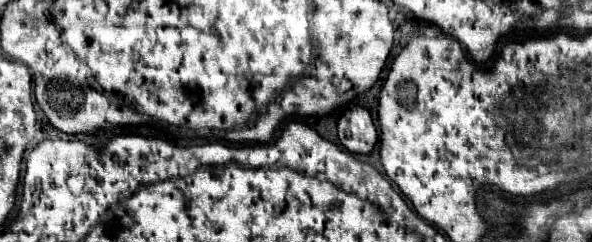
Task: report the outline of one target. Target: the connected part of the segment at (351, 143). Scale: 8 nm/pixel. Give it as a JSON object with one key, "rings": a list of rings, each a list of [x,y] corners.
{"rings":[[[362,106],[344,110],[338,118],[338,138],[352,154],[370,154],[378,142],[378,132],[372,116]]]}

